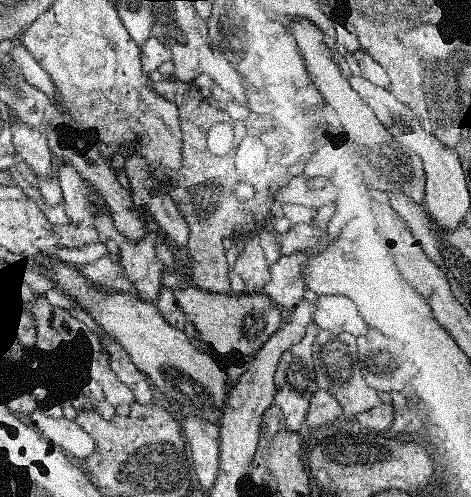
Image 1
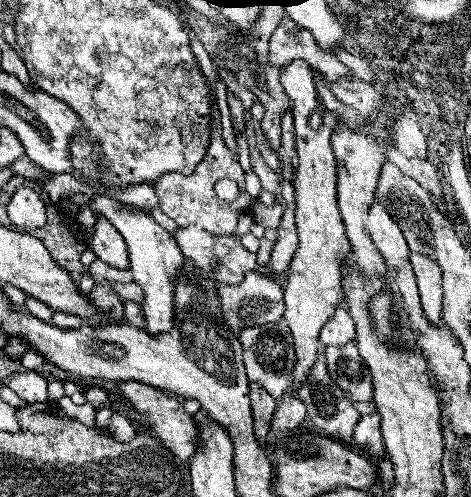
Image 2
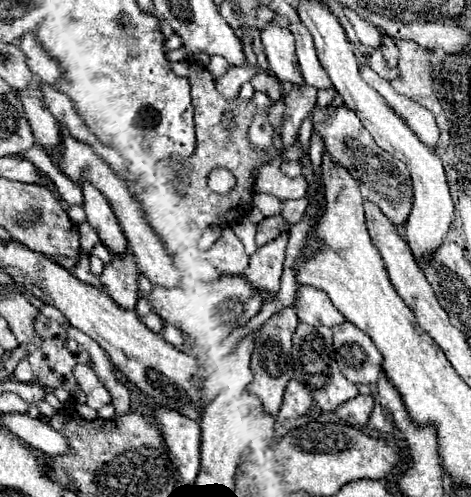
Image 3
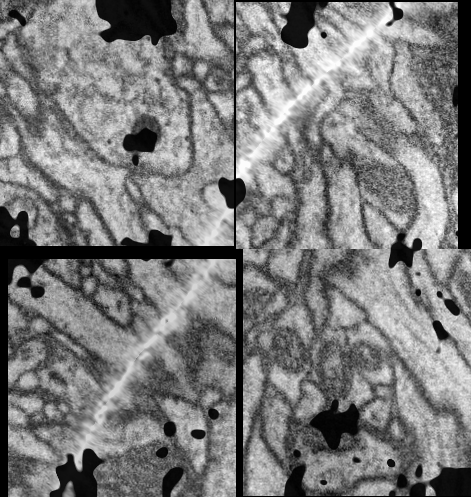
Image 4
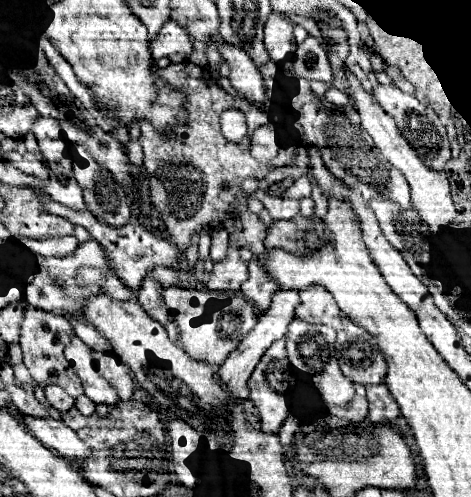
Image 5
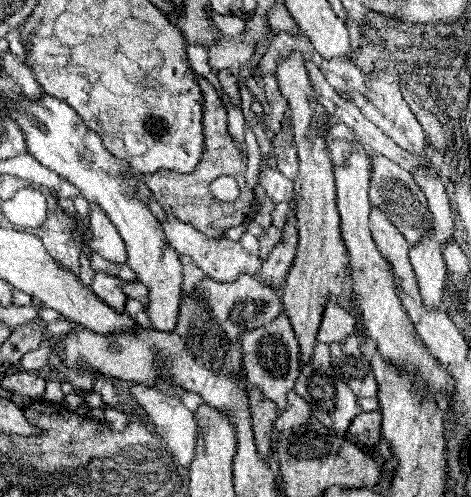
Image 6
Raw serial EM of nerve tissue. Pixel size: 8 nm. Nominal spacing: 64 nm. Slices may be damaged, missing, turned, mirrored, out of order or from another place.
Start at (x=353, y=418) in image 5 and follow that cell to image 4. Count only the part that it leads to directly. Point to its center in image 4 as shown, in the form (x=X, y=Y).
(x=376, y=415)

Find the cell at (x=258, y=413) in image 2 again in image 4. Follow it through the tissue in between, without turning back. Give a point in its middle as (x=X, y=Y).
(x=276, y=412)

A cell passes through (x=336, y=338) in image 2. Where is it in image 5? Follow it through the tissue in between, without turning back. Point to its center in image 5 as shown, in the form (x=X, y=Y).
(x=318, y=308)

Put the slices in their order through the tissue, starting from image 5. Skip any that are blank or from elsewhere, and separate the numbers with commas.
5, 1, 3, 4, 6, 2

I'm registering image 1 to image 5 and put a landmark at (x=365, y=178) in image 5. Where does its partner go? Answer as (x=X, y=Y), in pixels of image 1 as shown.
(x=376, y=163)

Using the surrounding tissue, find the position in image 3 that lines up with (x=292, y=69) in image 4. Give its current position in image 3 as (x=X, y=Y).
(x=307, y=51)

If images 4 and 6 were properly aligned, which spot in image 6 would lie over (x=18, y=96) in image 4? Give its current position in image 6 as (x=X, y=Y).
(x=26, y=90)

